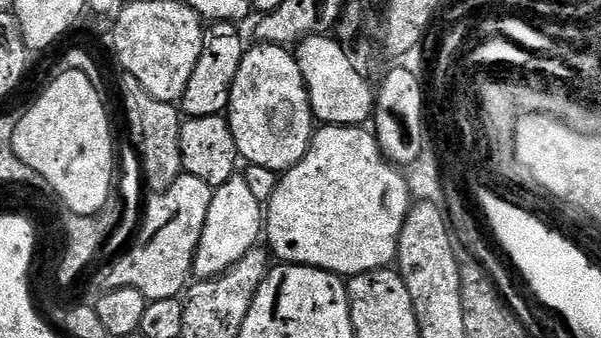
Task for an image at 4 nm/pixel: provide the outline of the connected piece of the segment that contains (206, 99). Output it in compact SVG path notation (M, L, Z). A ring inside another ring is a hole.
M215 21L206 28L201 58L197 60L197 66L193 69L193 77L189 77L189 85L185 85L185 93L181 100L181 111L186 118L211 117L226 112L229 93L233 89L237 69L241 69L245 50L245 42L243 43L235 27L238 26L231 21Z

